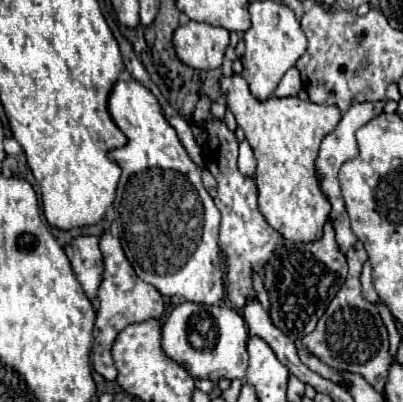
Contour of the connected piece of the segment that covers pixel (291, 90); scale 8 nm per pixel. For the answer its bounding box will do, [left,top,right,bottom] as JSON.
[274,68,302,98]

